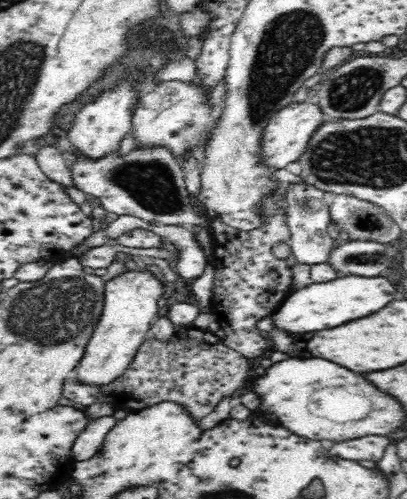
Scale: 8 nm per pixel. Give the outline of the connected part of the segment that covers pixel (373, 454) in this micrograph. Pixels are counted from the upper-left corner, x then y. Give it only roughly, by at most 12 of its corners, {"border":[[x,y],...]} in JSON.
{"border":[[369,435],[333,443],[329,453],[343,459],[379,461],[389,439]]}

